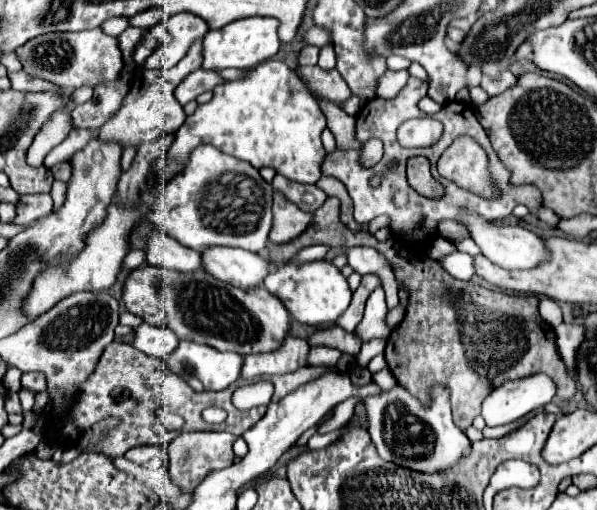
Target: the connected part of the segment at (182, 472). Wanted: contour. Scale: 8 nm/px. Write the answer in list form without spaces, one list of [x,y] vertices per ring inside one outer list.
[[[181,432],[169,444],[169,462],[171,462],[171,480],[183,492],[193,492],[195,486],[213,470],[227,468],[233,464],[233,440],[229,432]]]

